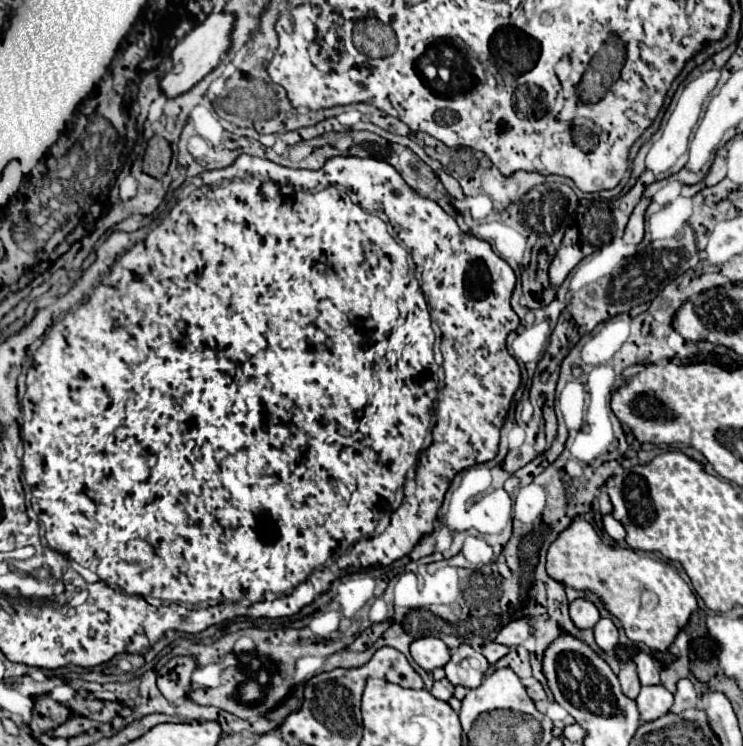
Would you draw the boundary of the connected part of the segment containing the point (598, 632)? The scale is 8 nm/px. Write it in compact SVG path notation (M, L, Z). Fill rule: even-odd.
M601 617L599 623L593 627L593 633L595 633L597 647L603 653L609 653L609 651L615 649L617 639L619 639L619 633L617 633L617 627L613 625L613 621L609 617Z

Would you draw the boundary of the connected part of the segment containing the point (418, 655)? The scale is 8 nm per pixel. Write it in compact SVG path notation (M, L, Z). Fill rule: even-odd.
M425 637L411 643L411 657L425 671L433 671L437 667L445 667L451 653L449 647L437 637Z

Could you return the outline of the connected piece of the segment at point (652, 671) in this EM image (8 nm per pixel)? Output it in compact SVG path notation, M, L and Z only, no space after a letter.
M641 651L635 657L635 665L637 665L637 675L639 675L641 685L659 685L661 683L659 669L647 651Z

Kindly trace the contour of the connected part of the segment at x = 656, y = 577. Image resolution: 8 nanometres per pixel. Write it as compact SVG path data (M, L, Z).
M577 517L549 547L547 553L547 573L551 579L559 581L565 587L573 587L579 591L591 591L601 599L601 605L605 611L611 613L611 617L621 621L621 627L625 635L633 643L643 643L651 651L667 651L677 637L677 633L687 625L689 615L697 609L697 597L691 591L691 587L679 577L679 573L669 567L667 563L661 563L657 559L645 557L635 553L633 549L609 549L601 537L595 533L591 523Z

